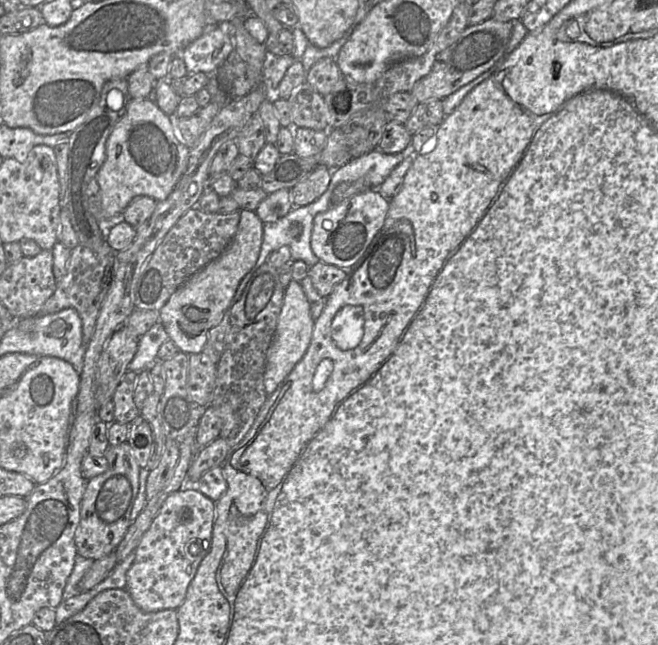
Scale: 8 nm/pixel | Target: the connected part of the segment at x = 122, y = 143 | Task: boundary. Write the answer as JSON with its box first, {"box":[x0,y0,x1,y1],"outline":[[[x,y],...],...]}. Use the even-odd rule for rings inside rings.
{"box":[96,98,190,220],"outline":[[[131,98],[106,142],[106,158],[96,175],[101,189],[101,220],[121,216],[131,200],[148,196],[156,201],[165,200],[185,173],[190,149],[177,137],[174,117],[166,115],[155,102]]]}

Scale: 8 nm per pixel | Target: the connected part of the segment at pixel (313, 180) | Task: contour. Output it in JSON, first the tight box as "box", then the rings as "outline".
{"box":[291,167,332,207],"outline":[[[318,167],[291,189],[292,207],[306,206],[316,201],[327,189],[332,171]]]}

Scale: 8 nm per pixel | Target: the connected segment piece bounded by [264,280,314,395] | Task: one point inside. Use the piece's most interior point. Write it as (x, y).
(293, 334)

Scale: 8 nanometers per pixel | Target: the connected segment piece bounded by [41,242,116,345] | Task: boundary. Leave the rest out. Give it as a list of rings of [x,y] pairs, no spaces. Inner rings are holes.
[[[107,242],[101,247],[86,247],[78,244],[71,250],[67,273],[57,282],[55,292],[43,306],[41,314],[55,314],[66,308],[74,308],[82,320],[83,342],[87,345],[112,282],[115,259],[116,252]]]

